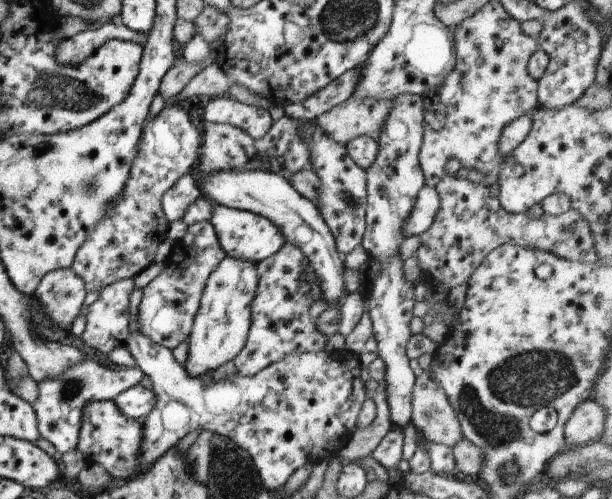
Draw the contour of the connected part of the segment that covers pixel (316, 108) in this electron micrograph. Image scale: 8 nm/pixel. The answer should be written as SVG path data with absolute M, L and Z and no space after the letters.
M358 68L344 72L303 100L286 105L284 114L298 122L315 120L320 114L351 97L358 79Z

